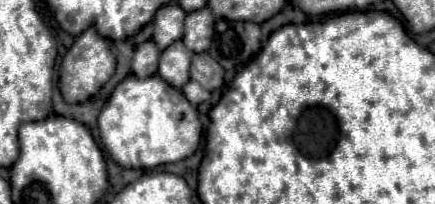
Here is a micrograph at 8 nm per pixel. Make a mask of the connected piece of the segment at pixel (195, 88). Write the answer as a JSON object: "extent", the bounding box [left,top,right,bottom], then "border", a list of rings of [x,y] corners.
{"extent":[182,81,210,105],"border":[[[188,81],[186,87],[182,87],[182,93],[184,93],[186,99],[190,99],[190,103],[194,103],[194,105],[200,105],[200,103],[204,103],[204,101],[210,101],[210,93],[208,93],[204,87],[200,87],[198,83],[194,83],[194,81]]]}

